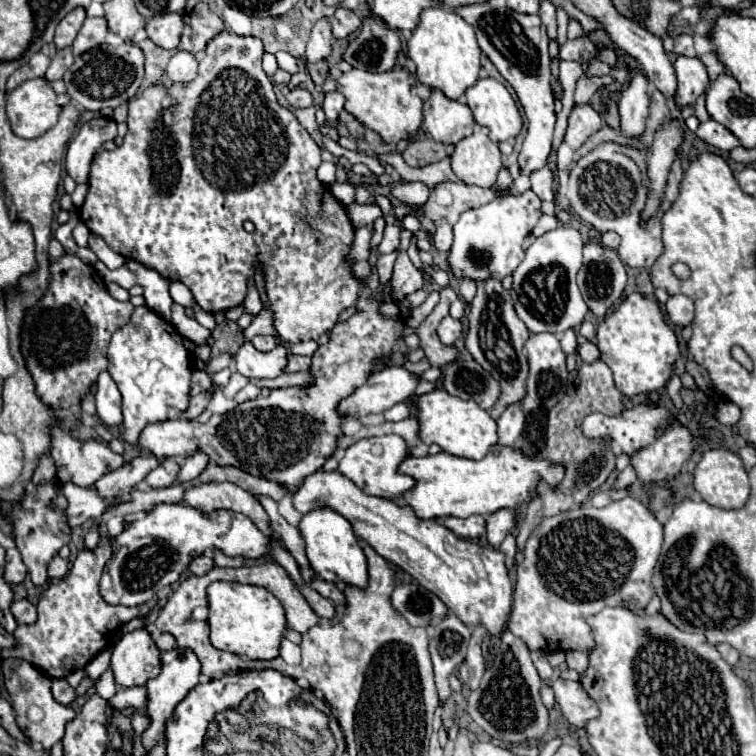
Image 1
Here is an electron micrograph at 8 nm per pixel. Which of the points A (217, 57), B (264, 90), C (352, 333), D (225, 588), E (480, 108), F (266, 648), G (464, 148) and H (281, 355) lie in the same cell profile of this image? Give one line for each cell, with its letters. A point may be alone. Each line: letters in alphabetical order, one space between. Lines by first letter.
A B
C
D F
E
G
H

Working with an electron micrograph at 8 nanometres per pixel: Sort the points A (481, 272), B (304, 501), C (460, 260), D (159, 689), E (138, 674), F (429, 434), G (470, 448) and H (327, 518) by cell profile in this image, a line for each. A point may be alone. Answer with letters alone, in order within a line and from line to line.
A C
B
D
E
F G
H

